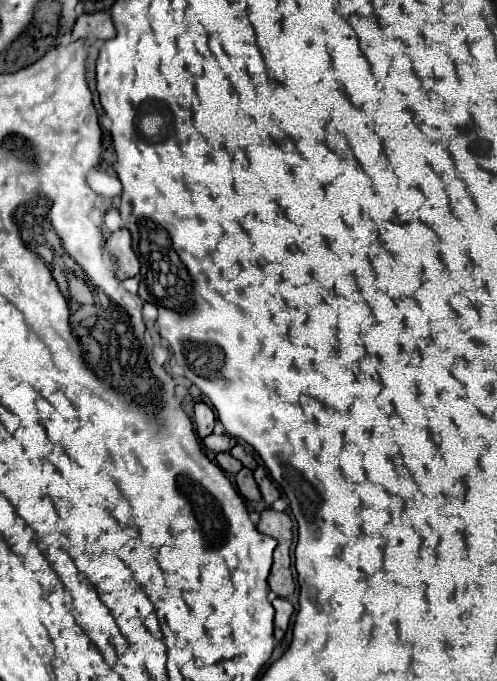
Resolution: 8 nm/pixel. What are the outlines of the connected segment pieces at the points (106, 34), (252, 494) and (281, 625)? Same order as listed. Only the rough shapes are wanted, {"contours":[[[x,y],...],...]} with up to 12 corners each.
{"contours":[[[109,11],[79,15],[71,37],[115,37]],[[243,467],[235,475],[239,493],[247,501],[261,501],[253,471]],[[277,597],[275,639],[281,641],[289,627],[293,605]]]}

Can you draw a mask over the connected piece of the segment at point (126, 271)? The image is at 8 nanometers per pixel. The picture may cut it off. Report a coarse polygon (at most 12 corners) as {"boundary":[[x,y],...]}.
{"boundary":[[127,229],[113,233],[107,247],[117,277],[139,275],[141,263]]}

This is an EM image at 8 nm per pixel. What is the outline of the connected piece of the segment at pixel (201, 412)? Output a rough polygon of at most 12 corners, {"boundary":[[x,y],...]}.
{"boundary":[[195,403],[195,427],[201,439],[213,431],[215,413]]}

